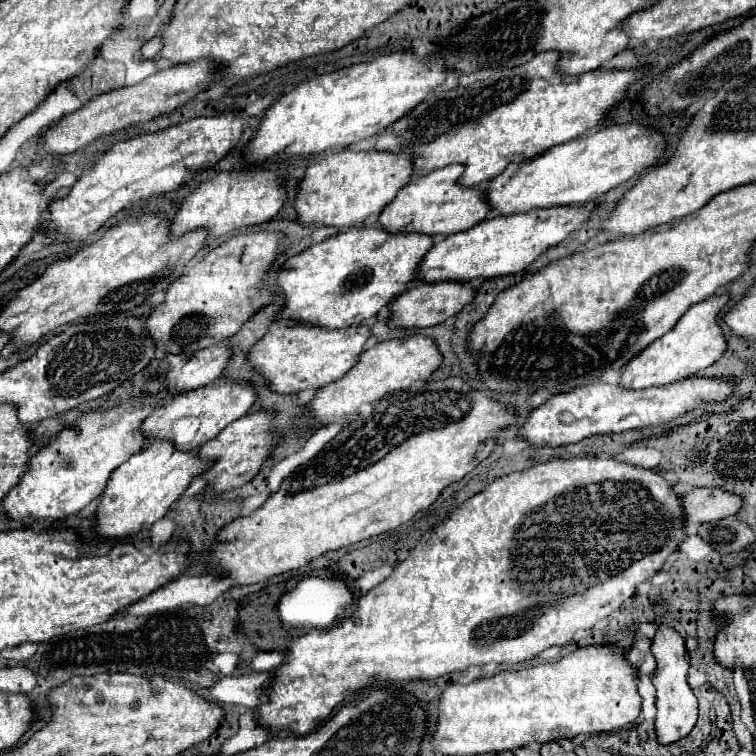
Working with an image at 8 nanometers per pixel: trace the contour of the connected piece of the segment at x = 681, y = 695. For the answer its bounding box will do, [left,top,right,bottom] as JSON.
[652,625,698,745]

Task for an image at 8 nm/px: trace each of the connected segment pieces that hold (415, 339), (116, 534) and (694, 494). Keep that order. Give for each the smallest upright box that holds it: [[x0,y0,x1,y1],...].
[[308,335,442,421],[96,439,214,539],[682,489,742,523]]

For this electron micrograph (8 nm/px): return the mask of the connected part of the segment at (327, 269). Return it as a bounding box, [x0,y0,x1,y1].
[278,227,434,329]

